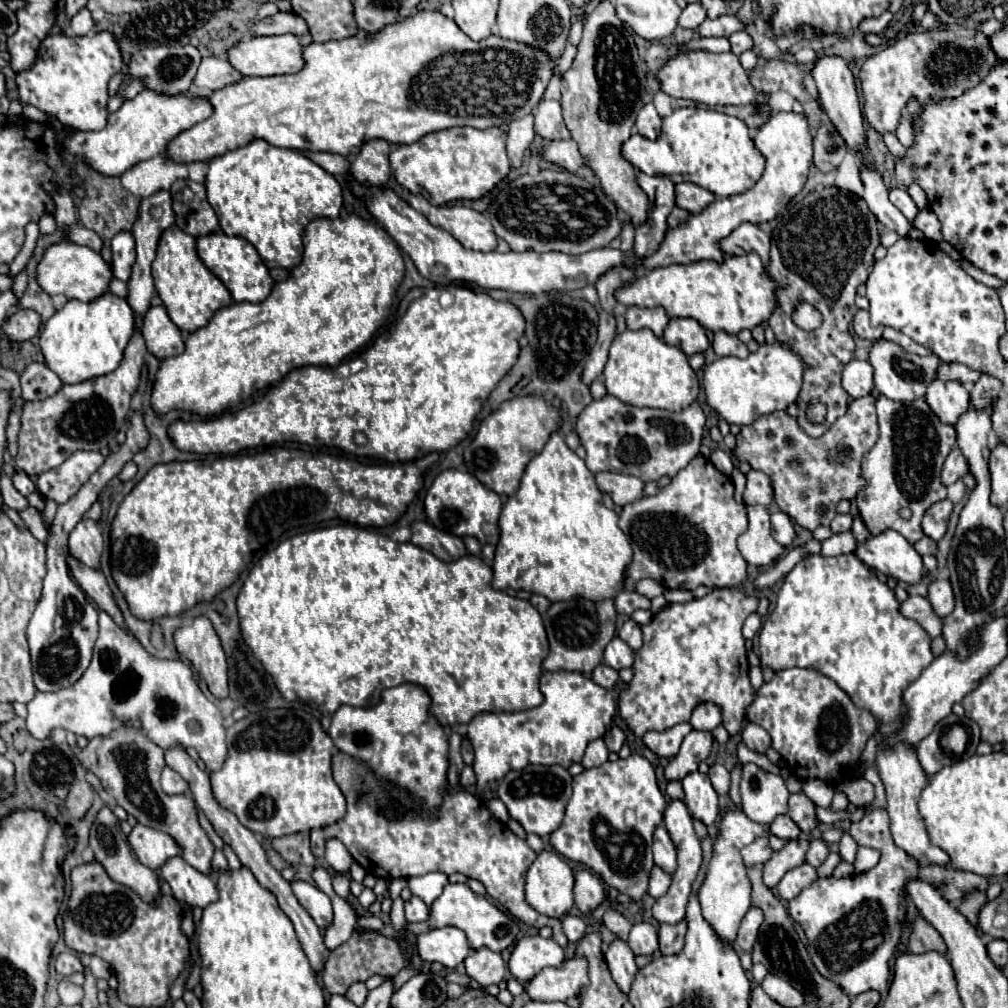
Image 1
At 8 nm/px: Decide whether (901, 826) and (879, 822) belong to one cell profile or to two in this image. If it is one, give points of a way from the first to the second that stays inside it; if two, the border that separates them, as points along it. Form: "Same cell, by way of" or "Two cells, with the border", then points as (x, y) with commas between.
Two cells, with the border (886, 809), (890, 818), (890, 833), (893, 837), (893, 842), (899, 848), (905, 850), (909, 856), (917, 860), (920, 867), (939, 866)

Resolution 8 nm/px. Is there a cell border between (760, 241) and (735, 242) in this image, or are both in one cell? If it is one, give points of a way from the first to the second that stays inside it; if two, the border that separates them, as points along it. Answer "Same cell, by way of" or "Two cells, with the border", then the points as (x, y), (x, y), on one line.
Same cell, by way of (747, 232)

